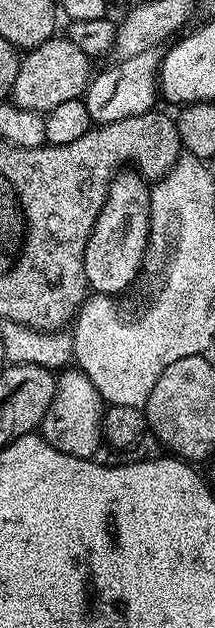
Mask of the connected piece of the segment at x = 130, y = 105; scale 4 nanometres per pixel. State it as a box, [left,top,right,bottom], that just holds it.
[83,49,161,123]

